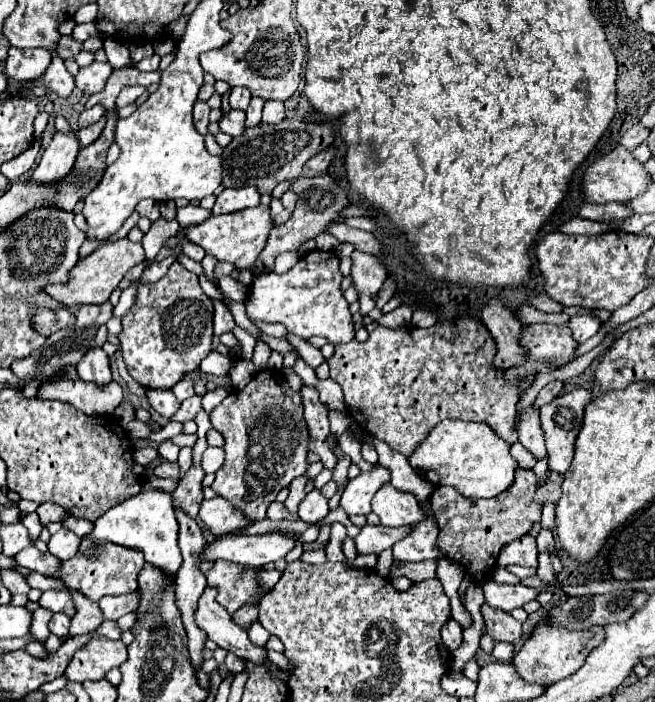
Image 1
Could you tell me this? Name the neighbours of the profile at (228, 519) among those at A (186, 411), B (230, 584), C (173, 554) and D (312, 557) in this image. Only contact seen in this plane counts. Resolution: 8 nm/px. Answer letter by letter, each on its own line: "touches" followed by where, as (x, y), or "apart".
A: apart
B: apart
C: apart
D: apart

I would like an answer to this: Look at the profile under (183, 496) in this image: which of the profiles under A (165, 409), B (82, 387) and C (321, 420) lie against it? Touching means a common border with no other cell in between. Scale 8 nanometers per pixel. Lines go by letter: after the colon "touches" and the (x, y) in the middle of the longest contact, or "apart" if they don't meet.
A: apart
B: apart
C: apart

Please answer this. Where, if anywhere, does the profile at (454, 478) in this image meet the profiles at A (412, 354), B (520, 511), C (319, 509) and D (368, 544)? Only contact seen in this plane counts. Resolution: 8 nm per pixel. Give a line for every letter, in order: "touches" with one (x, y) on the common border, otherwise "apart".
A: touches (464, 420)
B: touches (478, 497)
C: apart
D: apart

